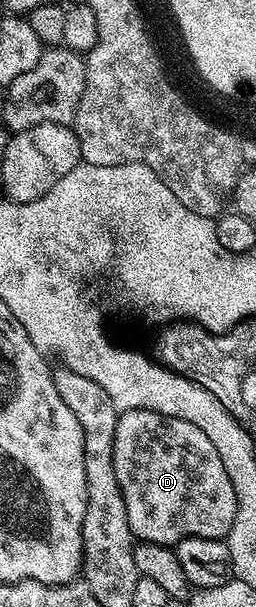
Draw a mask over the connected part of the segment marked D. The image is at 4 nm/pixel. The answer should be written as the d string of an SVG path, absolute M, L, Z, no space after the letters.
M126 409L114 427L114 475L137 542L175 547L187 537L227 538L238 511L234 483L199 427L186 419L145 409Z

